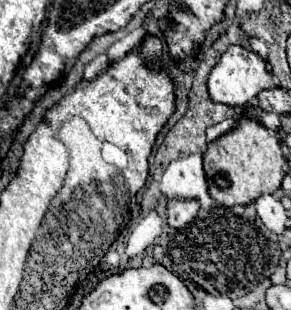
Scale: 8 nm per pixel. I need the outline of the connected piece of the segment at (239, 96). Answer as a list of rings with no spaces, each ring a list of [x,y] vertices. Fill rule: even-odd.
[[[230,46],[208,76],[210,100],[232,108],[244,108],[254,96],[258,96],[260,90],[266,90],[270,86],[274,86],[274,80],[272,74],[266,72],[266,62],[256,52],[246,50],[242,46]]]

